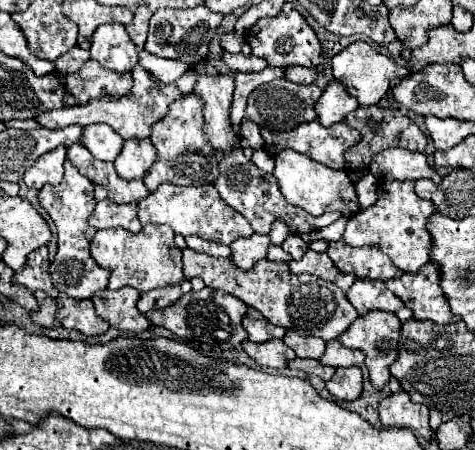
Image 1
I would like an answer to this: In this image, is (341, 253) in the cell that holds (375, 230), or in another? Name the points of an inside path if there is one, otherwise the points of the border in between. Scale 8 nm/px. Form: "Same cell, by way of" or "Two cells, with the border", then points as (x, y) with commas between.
Two cells, with the border (342, 239), (349, 246), (373, 245), (374, 247), (379, 247), (379, 250), (386, 254), (391, 259), (391, 262), (397, 265), (397, 268), (404, 273)

